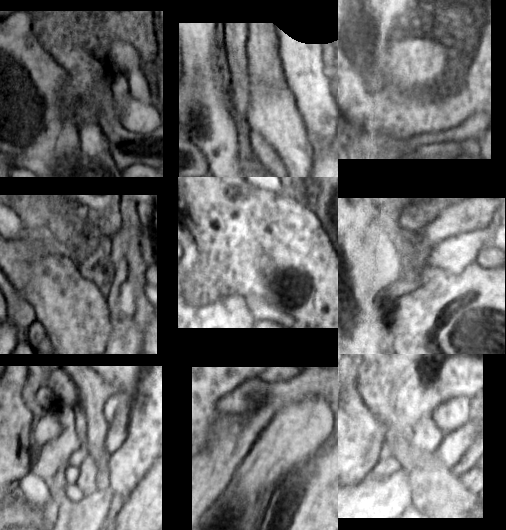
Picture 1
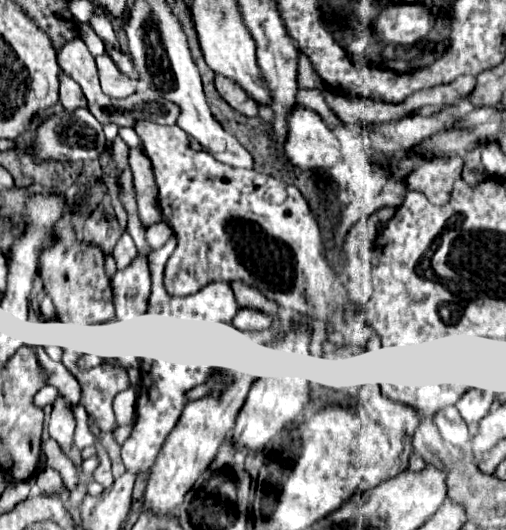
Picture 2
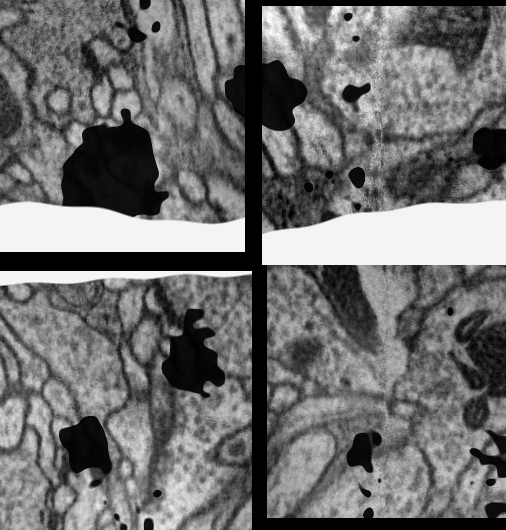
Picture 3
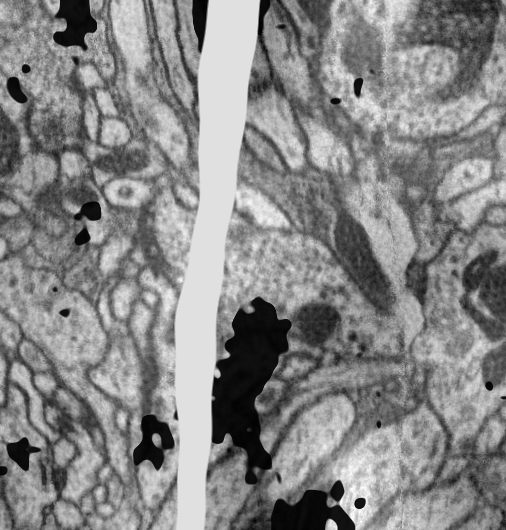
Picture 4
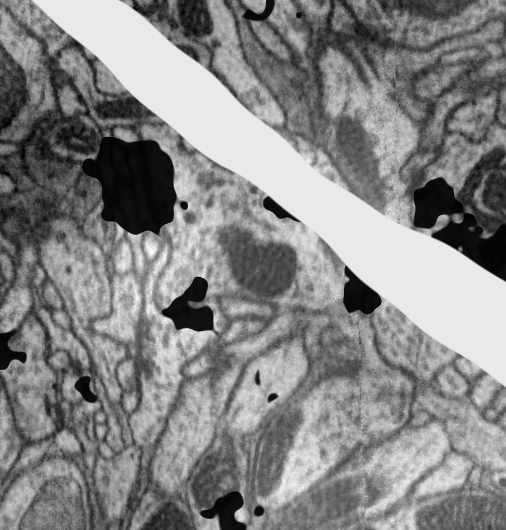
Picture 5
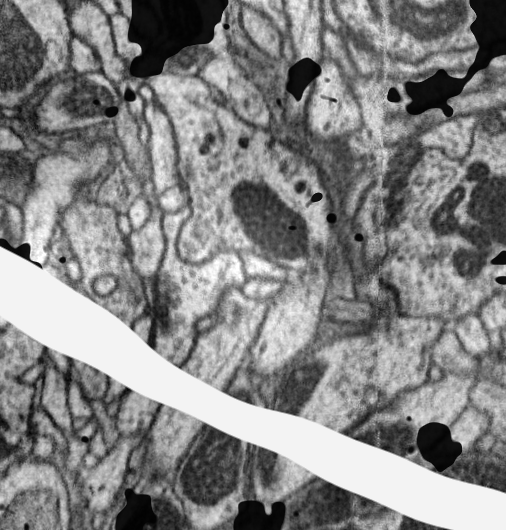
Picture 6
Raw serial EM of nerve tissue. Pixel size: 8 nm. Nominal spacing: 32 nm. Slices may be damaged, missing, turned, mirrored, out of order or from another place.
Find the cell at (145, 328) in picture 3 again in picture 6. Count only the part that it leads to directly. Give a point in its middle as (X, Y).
(138, 214)

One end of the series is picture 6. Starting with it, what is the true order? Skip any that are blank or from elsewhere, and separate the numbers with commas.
6, 2, 5, 1, 4, 3

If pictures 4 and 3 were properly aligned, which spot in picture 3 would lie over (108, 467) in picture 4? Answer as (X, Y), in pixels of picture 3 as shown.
(107, 514)

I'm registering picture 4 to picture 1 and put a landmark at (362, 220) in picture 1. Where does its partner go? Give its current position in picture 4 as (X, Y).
(372, 195)

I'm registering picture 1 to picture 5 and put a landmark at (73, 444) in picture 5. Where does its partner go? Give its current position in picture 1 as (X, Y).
(40, 487)

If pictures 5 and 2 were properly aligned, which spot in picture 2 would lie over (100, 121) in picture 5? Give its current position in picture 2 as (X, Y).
(104, 121)

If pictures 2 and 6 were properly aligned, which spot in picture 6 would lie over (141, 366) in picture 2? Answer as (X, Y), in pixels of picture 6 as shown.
(159, 288)

